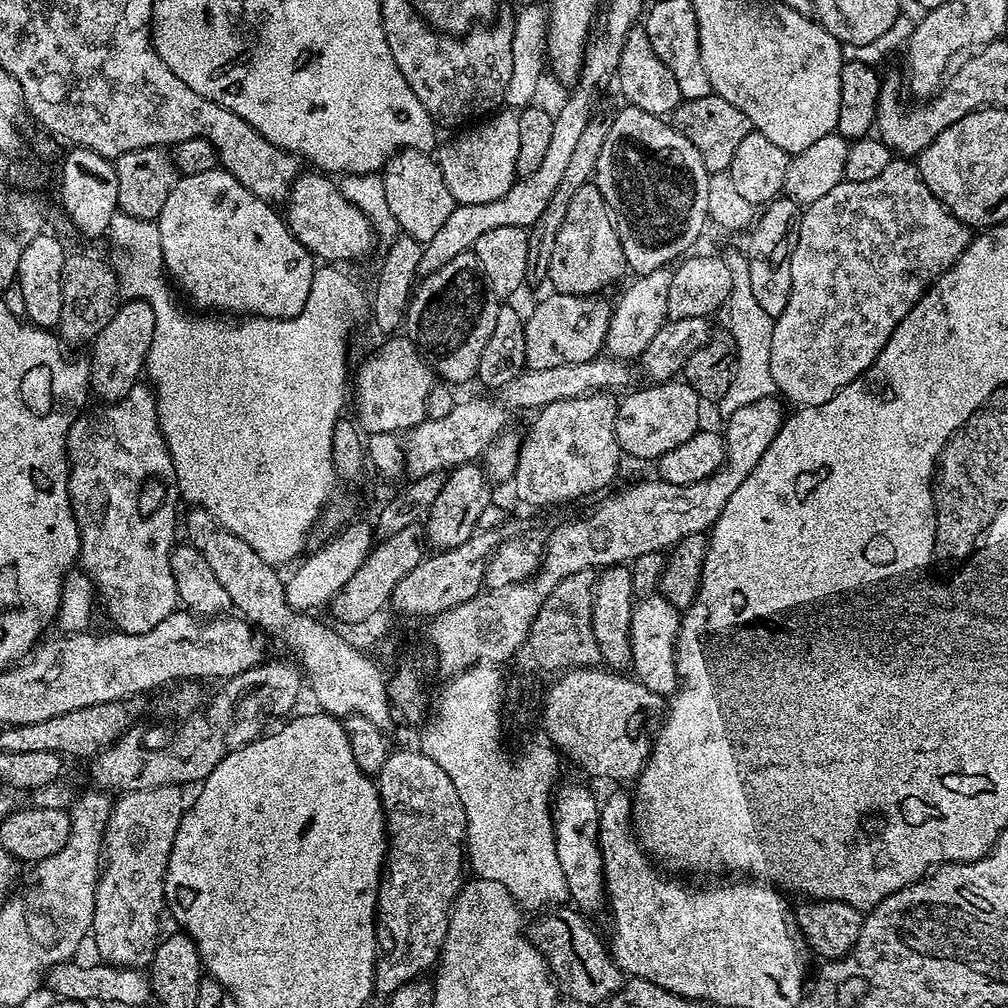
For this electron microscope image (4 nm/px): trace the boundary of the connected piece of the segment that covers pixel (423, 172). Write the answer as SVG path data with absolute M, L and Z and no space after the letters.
M401 148L382 169L386 188L386 204L396 220L397 229L403 235L421 242L434 238L434 234L446 223L446 218L458 203L446 186L442 170L437 161L427 152L413 148Z

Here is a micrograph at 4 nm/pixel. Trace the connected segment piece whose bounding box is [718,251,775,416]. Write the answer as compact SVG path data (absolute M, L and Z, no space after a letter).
M741 251L727 253L725 260L730 267L731 276L731 294L726 305L726 313L728 312L726 330L735 342L736 371L734 378L731 379L730 388L718 403L721 414L729 416L750 402L756 402L775 393L773 374L770 371L770 341L775 321L766 310L762 310L762 306L755 301L754 294L751 293L747 255Z

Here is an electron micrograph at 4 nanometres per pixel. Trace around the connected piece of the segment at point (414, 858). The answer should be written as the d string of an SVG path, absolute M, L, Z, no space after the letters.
M404 748L401 752L389 751L382 770L374 783L380 789L380 805L384 811L386 855L380 889L376 899L376 978L374 988L381 997L387 998L404 984L423 977L424 971L437 963L440 947L446 938L448 913L465 883L466 872L466 810L462 810L462 798L454 790L454 782L446 770L426 753Z

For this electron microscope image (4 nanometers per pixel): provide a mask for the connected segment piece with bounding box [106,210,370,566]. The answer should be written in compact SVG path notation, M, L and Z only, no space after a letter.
M116 211L113 216L110 218L110 226L108 227L106 233L107 239L112 239L112 244L117 248L120 253L117 254L116 260L114 259L114 267L116 270L116 275L120 282L120 295L124 300L145 300L149 306L154 310L154 342L150 342L150 350L148 351L148 362L146 365L146 376L150 381L150 387L153 392L156 393L156 413L158 414L158 418L160 419L160 429L162 430L162 434L166 438L166 446L170 450L170 458L174 462L174 470L176 471L176 482L179 488L179 491L182 493L183 499L184 496L189 501L187 502L192 506L199 506L205 508L210 514L214 514L214 518L217 520L219 524L222 526L226 526L226 530L230 530L234 534L238 534L238 538L242 538L248 545L256 551L258 554L258 558L262 558L270 565L273 566L281 566L280 564L288 564L292 559L295 558L296 555L299 554L300 551L304 548L304 543L308 540L308 531L313 527L314 529L317 527L318 521L326 507L326 505L333 499L332 496L332 487L335 484L338 484L338 477L336 475L336 471L334 470L334 466L332 465L332 439L334 438L334 426L336 425L336 421L341 419L342 412L340 412L340 407L344 404L344 383L349 383L350 380L350 368L348 372L348 335L352 332L352 327L355 326L356 323L359 322L360 319L365 319L366 313L370 308L370 300L366 295L364 296L364 292L359 288L358 285L355 284L354 281L351 280L350 277L347 276L344 272L339 272L339 267L336 266L320 266L313 271L312 274L312 285L310 286L310 298L306 298L306 306L302 311L298 313L294 318L286 318L285 320L278 320L271 316L254 316L249 315L247 318L240 318L237 324L231 324L231 319L228 318L213 318L208 314L196 314L200 316L187 316L186 313L183 312L182 309L179 308L178 305L172 301L172 296L168 293L169 285L166 283L166 272L162 267L162 238L158 234L158 226L156 225L156 221L154 220L143 220L142 218L134 218L130 214L126 214L122 211Z

